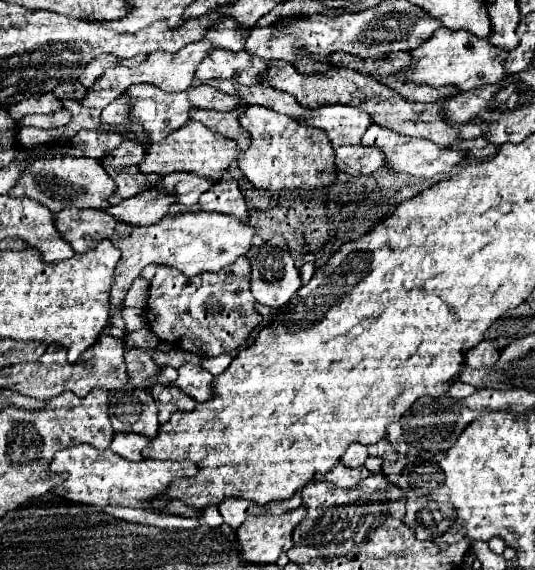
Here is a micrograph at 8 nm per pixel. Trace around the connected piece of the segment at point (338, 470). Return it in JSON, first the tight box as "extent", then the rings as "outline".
{"extent":[313,462,369,488],"outline":[[[337,462],[335,468],[331,468],[327,474],[315,474],[313,482],[333,482],[341,488],[353,488],[359,484],[361,478],[367,478],[369,470],[365,466],[359,468],[347,468],[343,462]]]}

